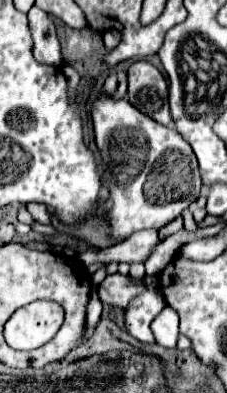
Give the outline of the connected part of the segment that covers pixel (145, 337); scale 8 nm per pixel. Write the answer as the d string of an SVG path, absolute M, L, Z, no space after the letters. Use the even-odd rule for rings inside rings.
M147 289L141 295L133 297L125 309L125 329L129 335L141 343L155 343L149 323L161 313L165 301L157 289Z

